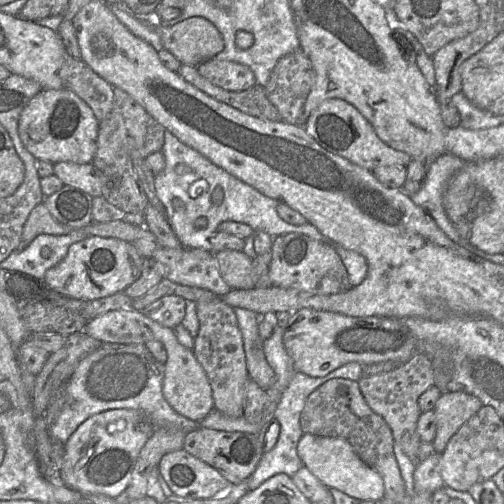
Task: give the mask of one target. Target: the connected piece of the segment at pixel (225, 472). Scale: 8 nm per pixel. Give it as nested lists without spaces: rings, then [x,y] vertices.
[[[199,427],[186,435],[183,450],[214,467],[231,484],[247,481],[263,455],[257,435],[219,431],[205,427]]]

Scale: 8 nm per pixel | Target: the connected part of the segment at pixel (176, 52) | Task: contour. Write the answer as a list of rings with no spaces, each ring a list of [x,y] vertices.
[[[155,11],[147,16],[137,17],[155,28],[164,50],[173,54],[183,65],[198,66],[214,58],[225,48],[219,30],[204,18],[191,17],[168,26],[162,24]]]

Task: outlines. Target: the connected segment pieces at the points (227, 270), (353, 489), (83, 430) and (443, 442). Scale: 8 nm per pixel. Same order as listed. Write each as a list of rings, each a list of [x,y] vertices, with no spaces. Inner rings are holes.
[[[224,250],[214,255],[223,280],[232,290],[250,290],[255,287],[252,278],[252,258],[237,250]]]
[[[303,434],[297,445],[297,454],[303,465],[327,488],[336,488],[360,501],[378,501],[384,498],[381,476],[366,465],[344,439]]]
[[[112,409],[84,421],[64,443],[60,476],[65,485],[81,493],[116,498],[129,485],[142,447],[152,428],[143,415],[132,409]]]
[[[462,391],[442,393],[433,409],[437,424],[432,441],[434,452],[441,454],[452,436],[482,407],[481,401],[471,394]]]

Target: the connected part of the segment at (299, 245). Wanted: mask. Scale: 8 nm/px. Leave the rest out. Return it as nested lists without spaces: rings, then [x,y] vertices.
[[[288,233],[272,240],[271,263],[268,266],[271,286],[295,289],[313,295],[333,295],[344,293],[352,288],[348,272],[337,251],[330,245],[314,240],[300,233]]]

